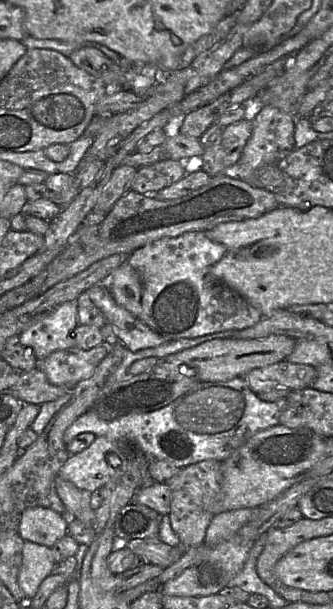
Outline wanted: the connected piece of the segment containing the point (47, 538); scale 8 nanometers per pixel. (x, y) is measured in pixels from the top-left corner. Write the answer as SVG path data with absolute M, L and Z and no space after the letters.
M32 507L23 511L18 533L24 541L51 548L67 535L67 528L61 514L49 508Z

